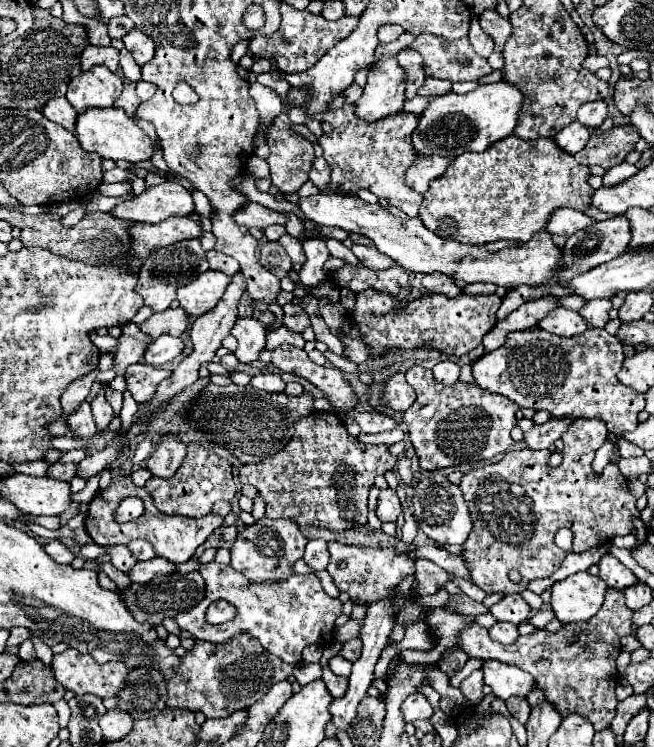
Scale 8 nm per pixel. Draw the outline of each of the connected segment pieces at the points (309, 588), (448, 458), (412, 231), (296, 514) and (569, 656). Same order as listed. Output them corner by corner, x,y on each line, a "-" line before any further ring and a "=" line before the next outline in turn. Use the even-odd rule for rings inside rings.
211,561
199,567
199,575
205,581
203,601
173,617
175,623
183,631
189,631
195,639
209,641
209,643
223,643
235,637
237,633
251,633
251,637
255,637
269,653
277,655
289,665
297,665
301,661
301,651
305,645
311,645
311,643
325,645
333,641
333,623
341,615
341,601
329,597
321,589
321,581
315,573
291,575
283,583
257,585
257,583
249,583
231,565
221,565
-
217,599
229,601
237,609
237,615
227,623
207,625
205,611
=
419,365
411,367
405,375
417,393
417,401
403,413
403,421
409,427
409,439
423,469
441,469
479,459
493,459
511,449
511,429
515,427
519,405
511,405
507,397
483,391
475,383
457,381
451,387
437,383
433,373
=
317,193
311,197
299,199
299,209
305,217
319,221
319,225
341,227
345,231
361,233
369,237
375,247
389,255
397,265
409,271
433,273
441,271
453,279
461,279
465,283
489,281
501,287
511,285
541,285
551,279
551,271
559,265
559,247
553,245
551,235
543,229
531,237
527,243
513,241
495,241
487,245
461,245
459,241
447,241
431,233
419,217
409,219
397,207
383,209
381,205
369,205
359,197
341,197
341,195
325,195
=
311,413
295,423
295,435
285,445
283,451
279,451
273,457
267,457
259,463
249,463
239,469
239,481
253,485
267,503
267,517
291,517
301,527
315,525
325,527
331,531
345,531
351,527
359,527
367,523
367,495
369,487
373,485
373,479
377,475
383,475
387,469
393,469
397,459
389,455
387,445
367,445
355,439
343,419
335,413
=
607,589
603,607
588,622
563,624
555,633
537,629
531,635
519,637
519,641
511,645
491,641
489,633
473,623
469,629
461,631
459,647
469,657
497,659
531,673
535,685
545,693
545,701
551,703
561,717
567,717
569,713
583,715
597,731
601,731
615,717
615,687
619,681
615,659
621,653
621,637
633,633
631,613
633,611
625,605
623,591

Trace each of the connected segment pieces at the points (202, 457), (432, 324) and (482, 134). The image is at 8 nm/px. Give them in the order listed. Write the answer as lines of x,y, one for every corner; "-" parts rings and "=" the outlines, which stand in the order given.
189,443
187,455
177,469
177,473
169,479
151,477
145,483
145,489
151,493
151,499
155,507
165,515
185,515
185,517
203,517
211,513
211,507
215,501
231,501
237,487
233,483
231,465
217,457
215,453
201,449
197,443
=
363,291
363,293
357,293
357,307
353,311
353,323
361,329
363,341
373,349
373,357
383,355
385,347
417,349
417,347
425,347
425,345
437,347
445,355
461,357
461,355
473,351
475,347
479,347
483,335
493,329
493,325
497,323
495,311
499,309
499,305
501,305
501,297
495,293
491,293
491,295
465,295
465,293
461,293
453,299
443,297
443,295
429,295
429,297
407,303
403,309
397,309
395,301
387,293
=
507,81
479,85
475,91
457,95
447,93
431,99
429,107
419,115
419,125
411,135
413,147
421,155
457,157
467,151
485,151
495,141
513,135
519,123
523,93

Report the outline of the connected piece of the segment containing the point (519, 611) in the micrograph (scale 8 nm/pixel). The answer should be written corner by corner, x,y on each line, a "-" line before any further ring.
505,595
499,603
495,603
489,613
497,619
497,621
509,621
513,625
519,625
523,621
527,621
531,607
523,601
521,595

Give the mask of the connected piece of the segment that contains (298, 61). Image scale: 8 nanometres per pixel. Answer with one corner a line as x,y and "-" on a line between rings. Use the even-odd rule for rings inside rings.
281,5
281,27
275,35
271,37
255,37
249,43
249,49
253,55
257,57
273,58
279,70
288,73
301,73
312,67
325,53
327,49
331,49
339,39
347,37
353,27
357,25
357,17
349,17
343,15
337,21
327,21
321,15
313,15
309,11
297,11
291,9
289,5
-
279,53
279,55
277,55

